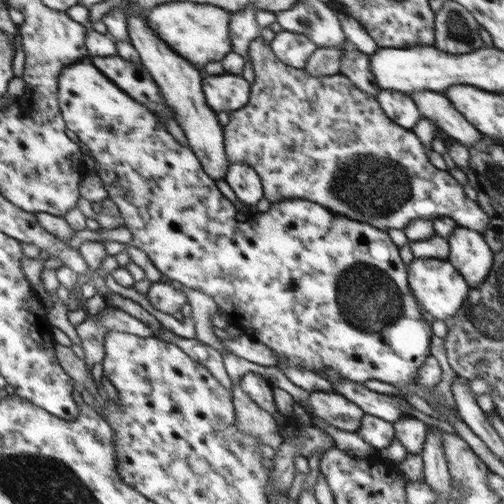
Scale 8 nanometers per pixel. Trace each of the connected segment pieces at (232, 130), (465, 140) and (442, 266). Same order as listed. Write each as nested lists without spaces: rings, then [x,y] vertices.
[[[262,36],[256,39],[256,42],[251,47],[251,59],[253,62],[257,79],[253,84],[253,95],[251,105],[240,111],[234,111],[231,115],[231,121],[226,127],[227,130],[227,149],[231,156],[232,163],[248,163],[253,166],[262,177],[262,182],[265,186],[267,198],[273,203],[279,203],[290,199],[306,199],[312,202],[328,207],[337,213],[348,215],[350,218],[356,219],[358,222],[370,223],[372,226],[379,227],[380,230],[389,228],[398,228],[403,230],[408,226],[409,222],[418,219],[435,219],[436,217],[453,218],[459,226],[468,227],[470,230],[478,230],[484,233],[491,222],[491,218],[487,211],[479,205],[478,202],[468,200],[462,186],[450,176],[448,170],[440,170],[436,168],[429,160],[426,147],[411,129],[405,129],[398,124],[395,124],[383,112],[378,98],[368,94],[356,87],[356,84],[343,73],[316,77],[310,75],[306,69],[295,68],[288,65],[286,62],[274,53],[273,47],[266,42]]]
[[[420,91],[410,96],[415,99],[416,106],[419,106],[419,114],[429,121],[434,121],[448,136],[455,138],[466,147],[476,145],[483,134],[472,126],[454,106],[449,98],[441,93],[433,91]]]
[[[414,258],[409,264],[408,278],[411,281],[412,290],[415,291],[416,298],[420,301],[420,306],[432,316],[434,321],[442,320],[458,315],[459,309],[467,300],[471,287],[468,286],[467,279],[456,270],[455,266],[447,260],[438,258]]]

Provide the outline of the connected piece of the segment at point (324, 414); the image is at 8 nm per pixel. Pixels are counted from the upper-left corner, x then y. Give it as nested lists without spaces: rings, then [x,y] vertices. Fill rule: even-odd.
[[[336,391],[310,392],[308,402],[299,402],[297,407],[301,407],[308,415],[322,418],[325,424],[330,423],[350,432],[357,432],[366,415],[357,402]]]

